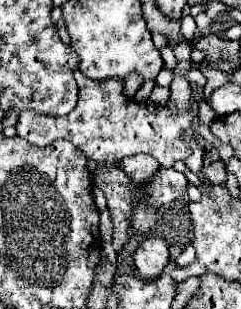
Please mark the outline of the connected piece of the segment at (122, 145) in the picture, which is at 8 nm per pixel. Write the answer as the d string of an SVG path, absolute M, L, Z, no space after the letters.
M75 71L75 81L79 85L77 107L63 117L47 117L35 111L23 111L17 123L17 135L37 147L47 147L57 139L67 139L79 147L85 157L101 163L119 163L121 159L137 153L147 153L155 157L163 167L173 167L175 161L185 161L191 149L183 143L181 131L191 127L193 111L171 113L167 105L137 103L123 95L123 81L93 81Z

